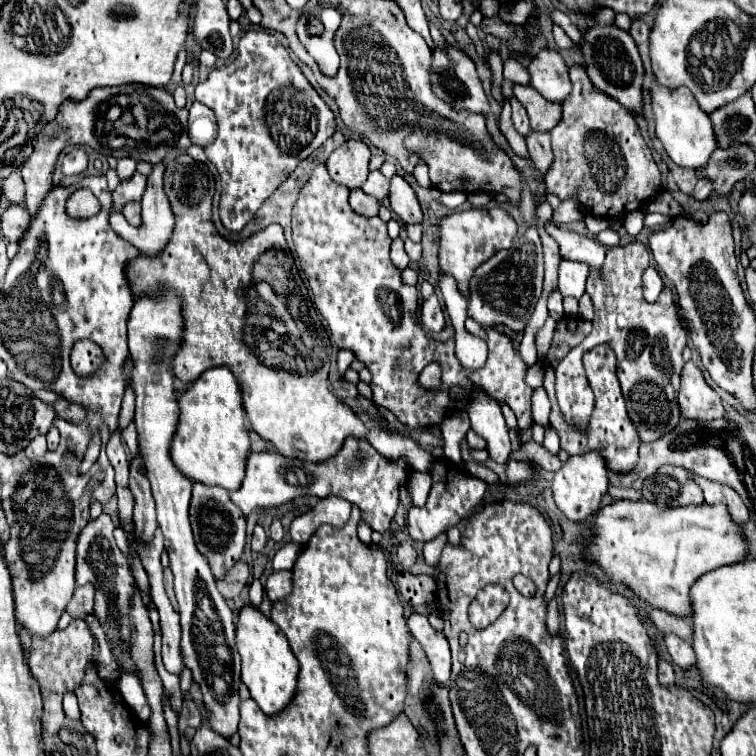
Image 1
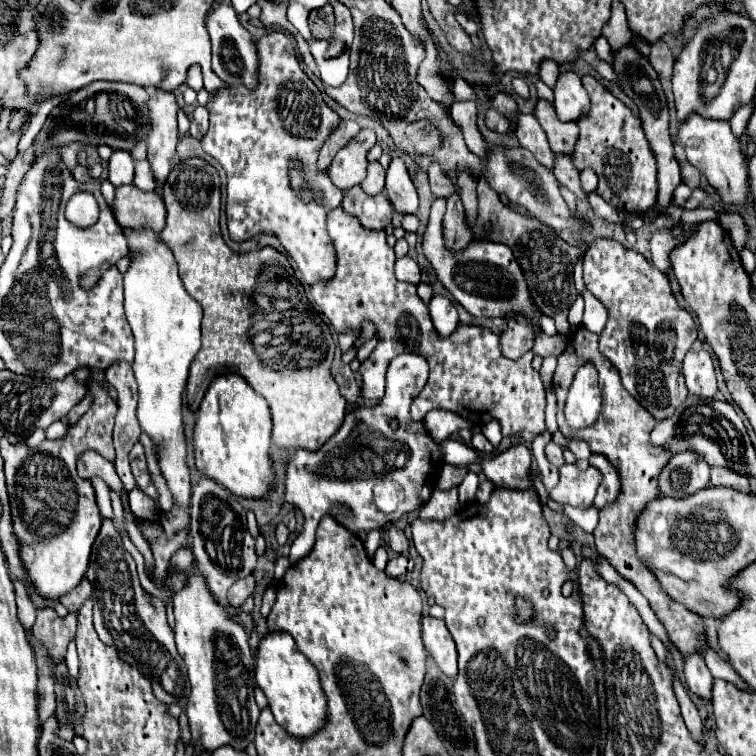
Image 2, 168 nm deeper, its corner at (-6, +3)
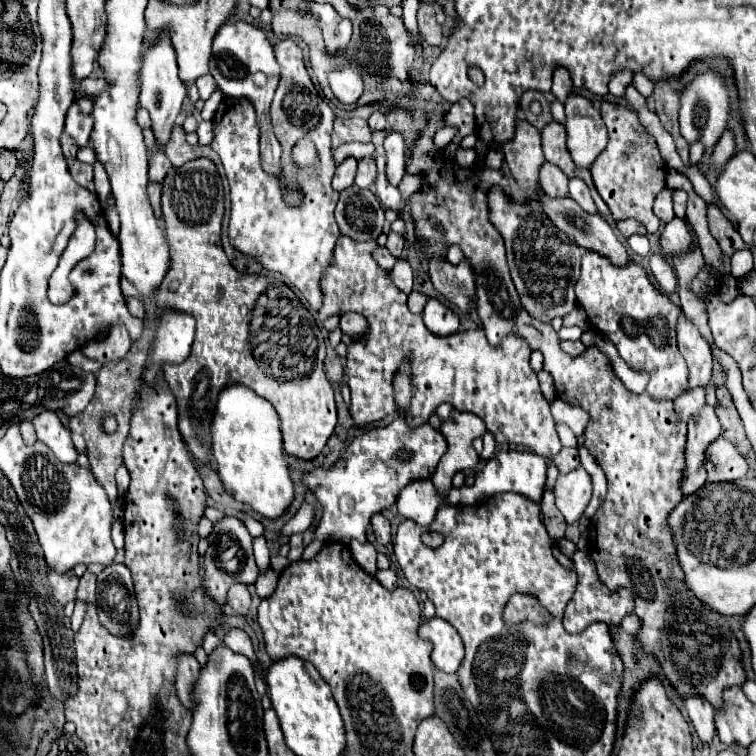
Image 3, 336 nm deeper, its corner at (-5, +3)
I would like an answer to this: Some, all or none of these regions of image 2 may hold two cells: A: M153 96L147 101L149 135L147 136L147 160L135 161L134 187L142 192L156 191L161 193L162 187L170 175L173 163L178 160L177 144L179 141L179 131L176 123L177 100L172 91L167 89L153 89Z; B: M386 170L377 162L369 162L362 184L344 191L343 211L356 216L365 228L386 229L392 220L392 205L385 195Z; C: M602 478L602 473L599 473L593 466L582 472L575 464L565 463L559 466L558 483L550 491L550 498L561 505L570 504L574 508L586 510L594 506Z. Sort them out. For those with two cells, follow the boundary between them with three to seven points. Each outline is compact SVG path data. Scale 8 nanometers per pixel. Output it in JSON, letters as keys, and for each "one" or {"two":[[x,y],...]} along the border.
{"A":{"two":[[146,161],[149,163],[152,171],[155,190]]},"B":{"two":[[359,184],[368,193],[383,192]]},"C":"one"}

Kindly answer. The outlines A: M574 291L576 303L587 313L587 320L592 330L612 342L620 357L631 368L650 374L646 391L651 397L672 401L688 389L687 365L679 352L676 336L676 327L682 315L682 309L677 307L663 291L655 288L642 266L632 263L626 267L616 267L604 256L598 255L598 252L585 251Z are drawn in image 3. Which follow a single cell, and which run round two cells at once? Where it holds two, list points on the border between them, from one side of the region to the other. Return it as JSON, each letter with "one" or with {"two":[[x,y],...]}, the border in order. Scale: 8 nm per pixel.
{"A":"one"}

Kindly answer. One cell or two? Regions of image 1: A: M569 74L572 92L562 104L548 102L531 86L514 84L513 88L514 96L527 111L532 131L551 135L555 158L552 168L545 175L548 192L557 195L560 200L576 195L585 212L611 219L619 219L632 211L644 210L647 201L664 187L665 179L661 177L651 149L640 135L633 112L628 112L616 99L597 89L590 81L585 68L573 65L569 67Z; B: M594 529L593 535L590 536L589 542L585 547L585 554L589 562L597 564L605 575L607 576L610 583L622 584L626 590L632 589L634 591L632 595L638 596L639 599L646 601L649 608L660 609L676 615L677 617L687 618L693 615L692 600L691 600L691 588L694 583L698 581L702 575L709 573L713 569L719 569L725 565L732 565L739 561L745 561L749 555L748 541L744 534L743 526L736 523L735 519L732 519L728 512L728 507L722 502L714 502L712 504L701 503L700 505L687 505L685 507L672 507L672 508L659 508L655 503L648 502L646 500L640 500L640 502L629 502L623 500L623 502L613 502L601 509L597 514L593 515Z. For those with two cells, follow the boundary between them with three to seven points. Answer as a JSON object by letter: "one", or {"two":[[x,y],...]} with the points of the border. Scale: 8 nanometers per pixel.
{"A":{"two":[[561,104],[561,118],[548,132]]},"B":"one"}

